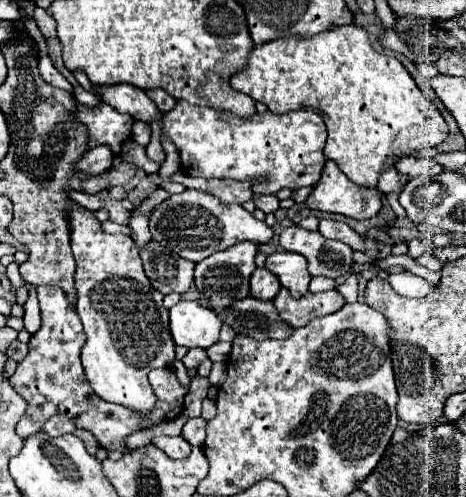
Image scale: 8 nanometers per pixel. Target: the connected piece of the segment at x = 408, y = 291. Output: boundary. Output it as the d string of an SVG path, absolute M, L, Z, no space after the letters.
M409 271L393 273L393 275L389 275L388 281L397 293L401 293L405 297L423 297L423 295L429 295L437 287L437 285L427 283L423 277L409 273Z

